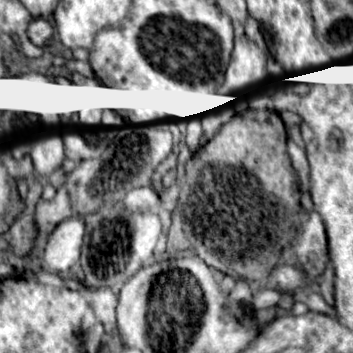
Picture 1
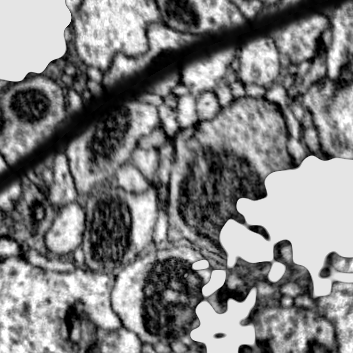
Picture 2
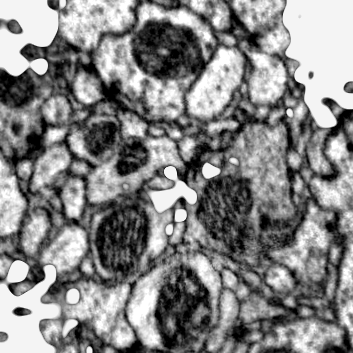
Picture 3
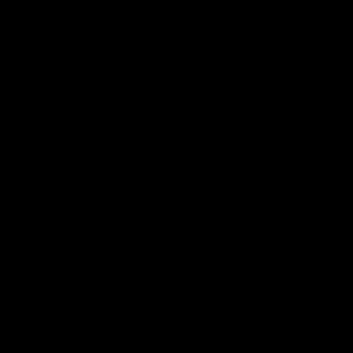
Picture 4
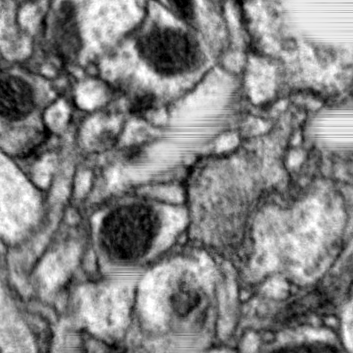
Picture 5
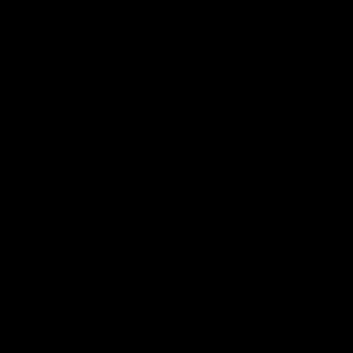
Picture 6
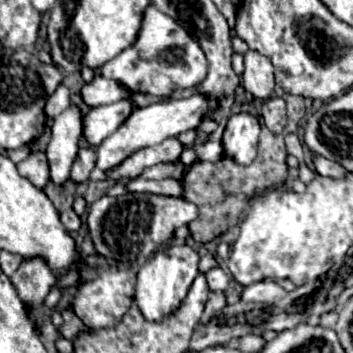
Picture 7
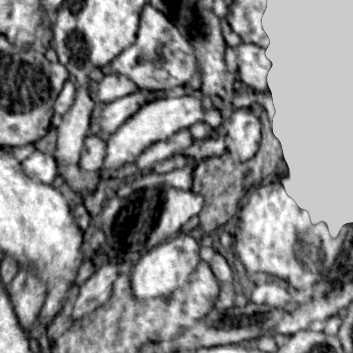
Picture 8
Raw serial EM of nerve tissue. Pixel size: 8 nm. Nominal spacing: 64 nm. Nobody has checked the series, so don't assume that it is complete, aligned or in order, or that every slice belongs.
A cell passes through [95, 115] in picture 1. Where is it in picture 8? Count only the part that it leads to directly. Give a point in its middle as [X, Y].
[115, 85]

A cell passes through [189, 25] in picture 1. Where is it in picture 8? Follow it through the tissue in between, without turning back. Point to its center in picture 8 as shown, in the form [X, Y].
[160, 59]

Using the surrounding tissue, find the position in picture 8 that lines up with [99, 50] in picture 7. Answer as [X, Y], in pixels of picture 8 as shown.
[103, 49]

